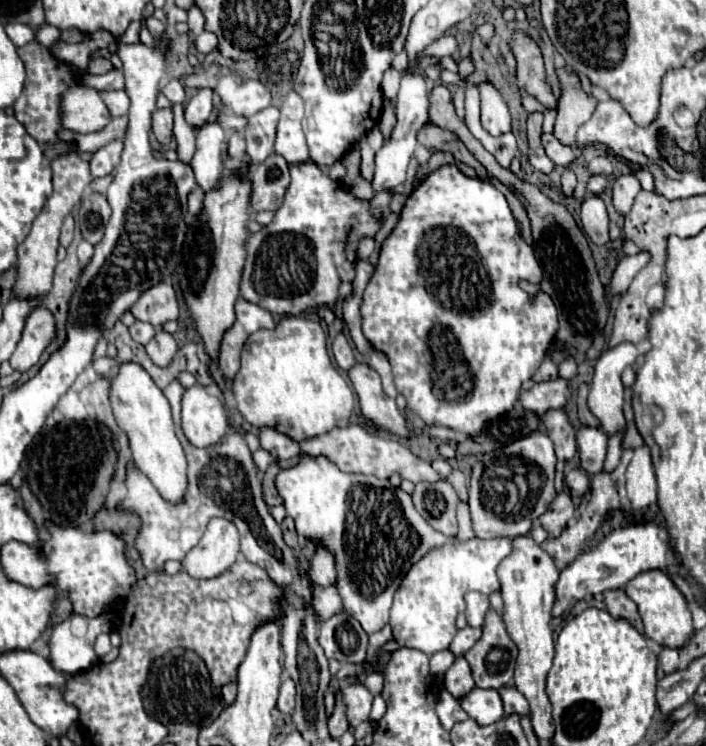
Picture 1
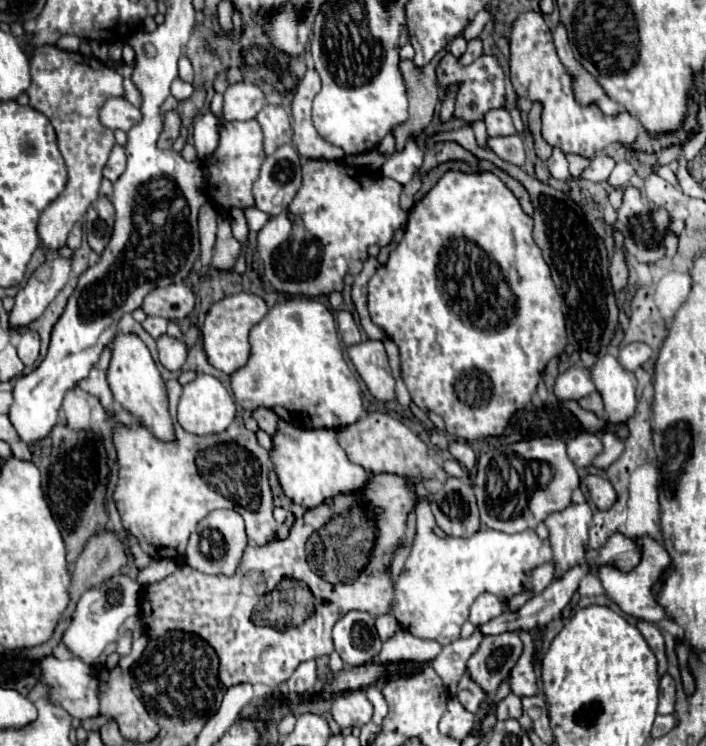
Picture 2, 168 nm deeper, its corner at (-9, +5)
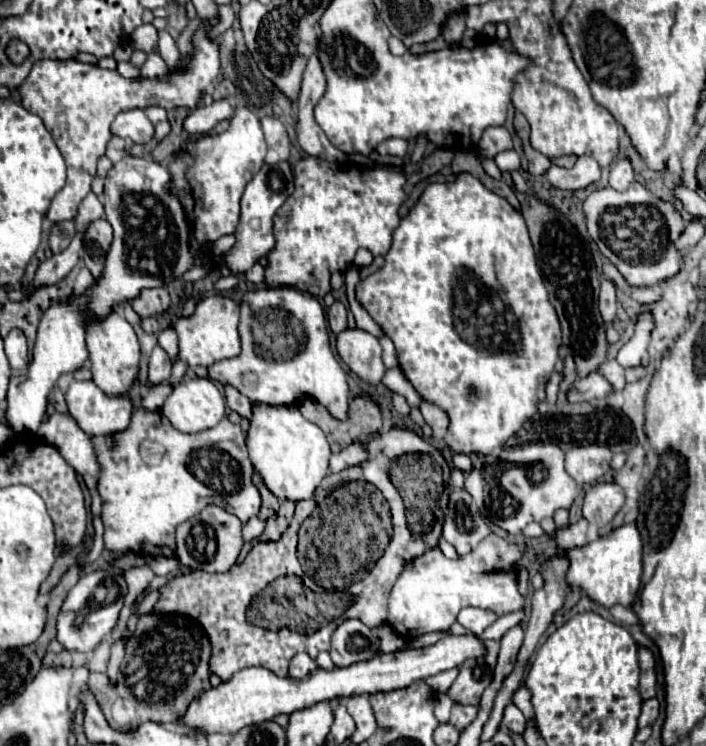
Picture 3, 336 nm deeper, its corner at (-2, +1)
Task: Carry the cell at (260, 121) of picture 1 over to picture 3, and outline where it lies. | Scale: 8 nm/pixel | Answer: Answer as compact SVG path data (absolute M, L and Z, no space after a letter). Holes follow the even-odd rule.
M265 116L261 118L261 126L263 126L263 134L265 134L265 142L267 142L267 156L265 162L267 164L277 164L281 160L289 158L289 136L285 126L281 124L281 120Z

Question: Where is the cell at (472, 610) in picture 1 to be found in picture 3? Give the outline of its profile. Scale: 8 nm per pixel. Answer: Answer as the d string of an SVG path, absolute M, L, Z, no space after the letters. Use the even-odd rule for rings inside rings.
M463 608L459 612L459 624L463 624L469 632L481 634L487 626L491 626L497 620L497 614L491 610L481 610L481 608Z

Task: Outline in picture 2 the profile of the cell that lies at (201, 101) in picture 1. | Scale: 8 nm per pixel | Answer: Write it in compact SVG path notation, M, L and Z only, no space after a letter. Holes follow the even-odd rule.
M212 112L196 116L196 120L194 120L194 146L196 146L200 158L206 158L216 150L218 126L220 126L220 122Z

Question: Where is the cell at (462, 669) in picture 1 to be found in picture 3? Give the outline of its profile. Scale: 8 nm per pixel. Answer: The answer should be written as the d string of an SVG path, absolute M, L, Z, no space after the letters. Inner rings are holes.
M453 704L453 710L451 710L451 720L449 724L453 724L455 728L463 730L467 724L471 724L477 716L477 706L461 706L461 704Z

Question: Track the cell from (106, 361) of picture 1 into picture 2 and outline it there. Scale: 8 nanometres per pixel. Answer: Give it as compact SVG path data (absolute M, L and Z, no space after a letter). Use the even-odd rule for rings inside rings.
M92 368L92 370L90 370L90 374L88 374L84 380L80 380L80 382L78 382L78 386L80 386L84 392L88 392L88 394L96 396L96 398L100 400L100 404L110 412L110 408L112 408L114 400L112 400L110 388L108 388L106 372L102 372L102 370L98 370L98 368Z

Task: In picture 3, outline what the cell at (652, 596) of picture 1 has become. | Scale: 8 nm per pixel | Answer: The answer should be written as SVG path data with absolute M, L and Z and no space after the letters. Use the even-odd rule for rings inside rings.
M623 524L621 528L613 530L607 538L603 536L583 548L575 548L569 552L571 568L567 572L567 582L569 586L581 586L591 600L599 602L605 608L611 608L615 604L631 608L635 604L641 586L641 574L643 574L641 550L643 542L637 526Z

